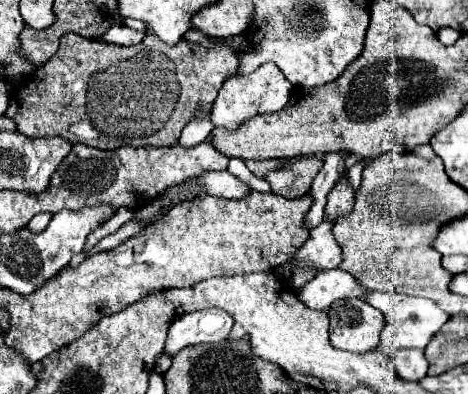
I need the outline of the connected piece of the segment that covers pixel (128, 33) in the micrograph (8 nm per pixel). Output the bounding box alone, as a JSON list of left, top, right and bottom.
[99,24,145,46]

